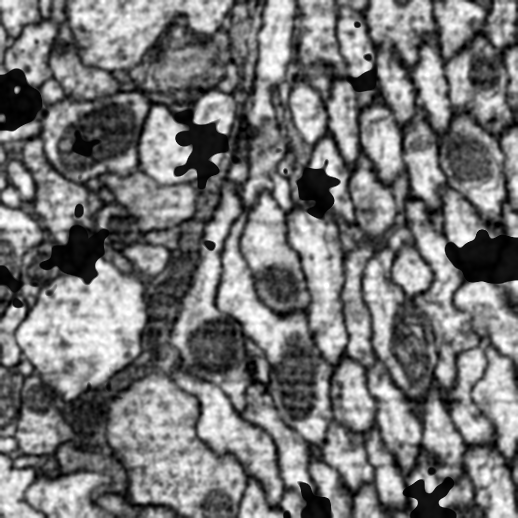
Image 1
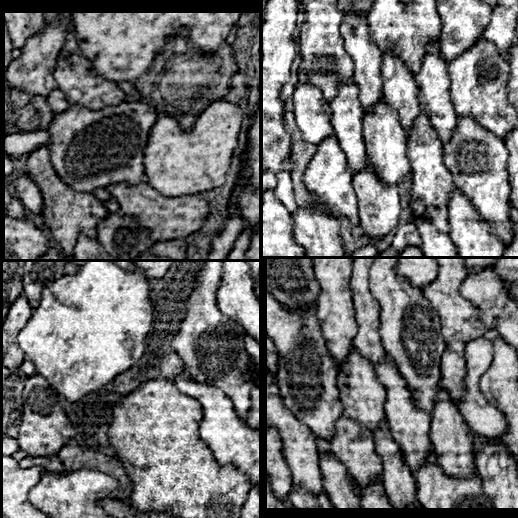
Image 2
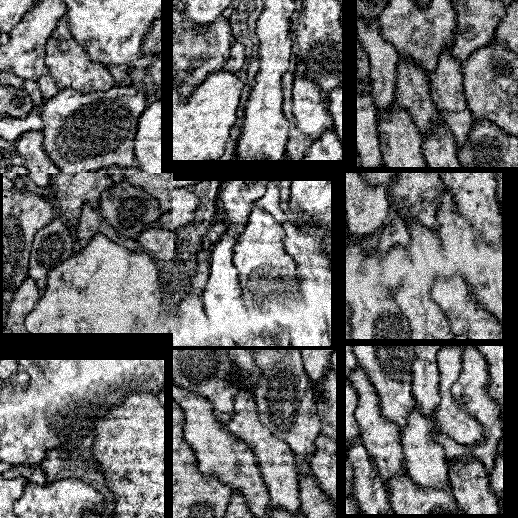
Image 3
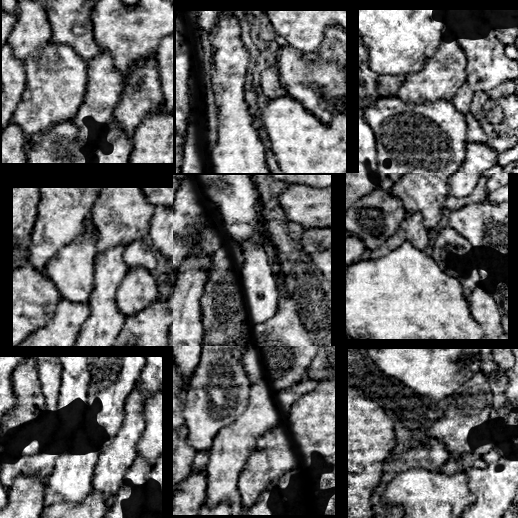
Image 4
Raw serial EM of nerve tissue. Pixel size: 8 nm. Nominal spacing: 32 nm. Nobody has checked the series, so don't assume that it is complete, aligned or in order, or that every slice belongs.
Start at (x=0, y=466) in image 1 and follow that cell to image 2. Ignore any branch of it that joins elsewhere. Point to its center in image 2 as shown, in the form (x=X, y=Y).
(x=9, y=484)

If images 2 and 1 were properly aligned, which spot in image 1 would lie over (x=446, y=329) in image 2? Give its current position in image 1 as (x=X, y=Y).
(x=439, y=339)

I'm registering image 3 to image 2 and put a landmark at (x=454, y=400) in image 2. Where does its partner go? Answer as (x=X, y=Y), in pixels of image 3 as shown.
(x=426, y=407)

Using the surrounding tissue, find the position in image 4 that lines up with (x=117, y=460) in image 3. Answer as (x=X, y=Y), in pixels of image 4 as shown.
(x=371, y=452)

